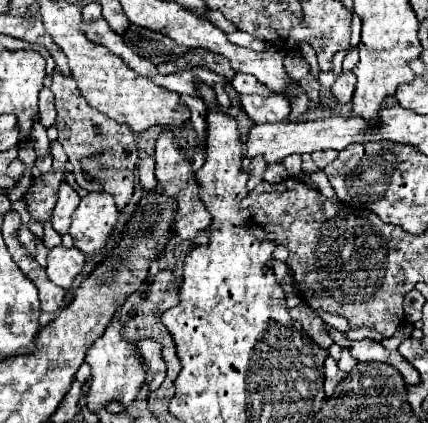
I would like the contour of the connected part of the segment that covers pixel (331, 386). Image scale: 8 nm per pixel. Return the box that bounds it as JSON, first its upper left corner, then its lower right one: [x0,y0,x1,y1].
[324,356,346,398]

